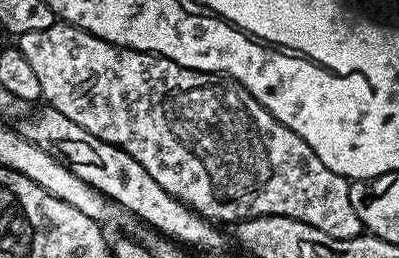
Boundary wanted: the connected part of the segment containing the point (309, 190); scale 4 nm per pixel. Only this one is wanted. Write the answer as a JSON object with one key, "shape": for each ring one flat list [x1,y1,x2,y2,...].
{"shape":[[65,23,44,27,44,31,28,31,21,34,17,38,16,48,24,55,24,59,28,59,28,64,32,66,38,76,42,101,49,108,60,111,60,115,68,115,68,119,72,119,72,123,80,123,80,127,84,127,84,131,96,135,96,139,104,139,104,143,112,143,112,147,120,147,124,151,128,151,128,155,132,155,132,159,136,159,136,163,140,163,140,167,144,167,144,171,148,171,148,175,152,175,152,179,156,179,156,183,160,183,160,187,164,187,164,191,168,191,168,195,184,202,190,209,195,209,201,217,206,217,210,222,230,221,229,223,237,223,249,217,284,215,288,219,300,219,304,223,316,227,316,231,324,231,324,235,332,235,332,239,352,239,363,232,356,211,352,211,350,181,336,175,336,171,324,167,324,163,320,163,316,151,312,151,312,147,308,147,308,143,304,143,304,139,300,139,300,135,296,135,296,131,284,127,284,123,277,121,239,81,217,73,201,73,195,69,180,67,180,63,172,63,172,59,157,57,155,53,141,53,135,49,125,49,119,45,108,43,80,27]]}

